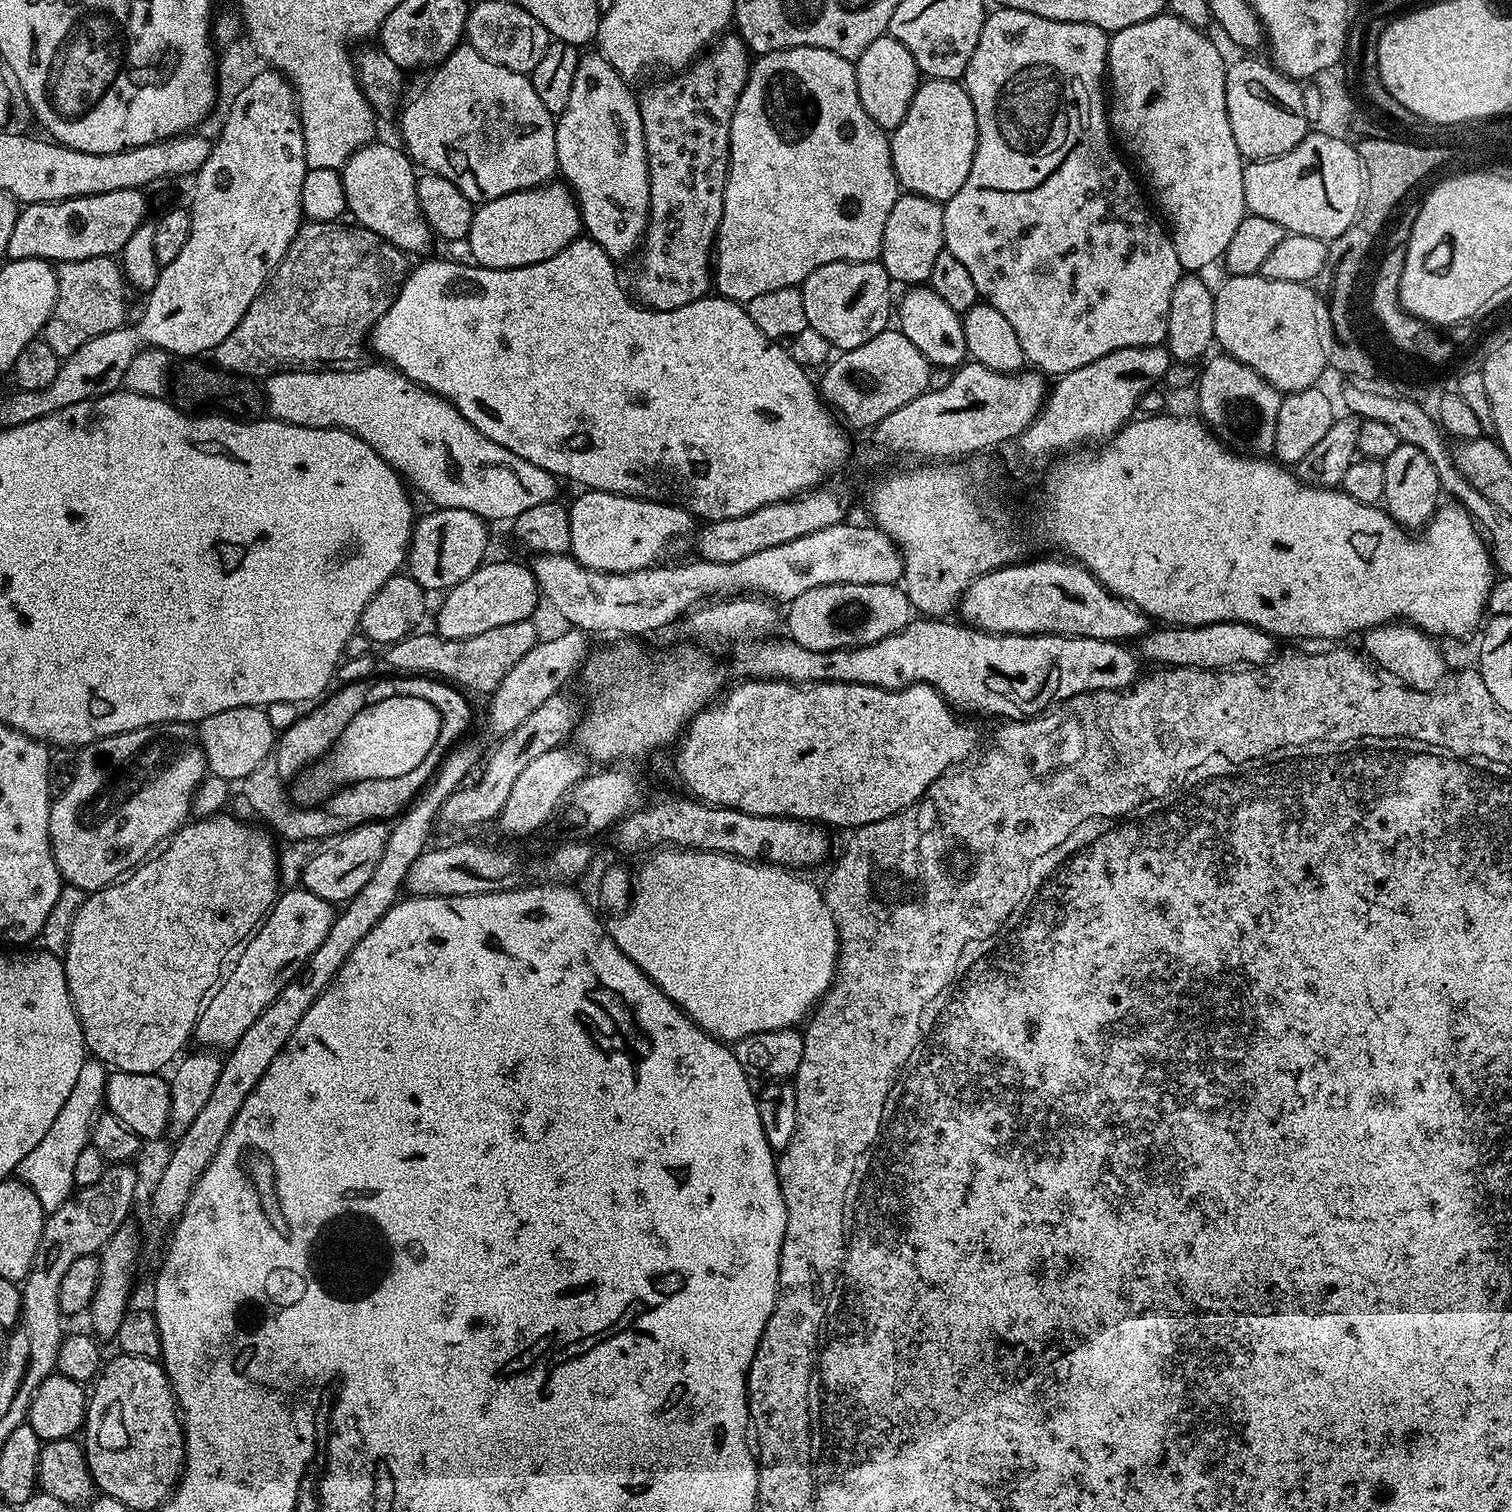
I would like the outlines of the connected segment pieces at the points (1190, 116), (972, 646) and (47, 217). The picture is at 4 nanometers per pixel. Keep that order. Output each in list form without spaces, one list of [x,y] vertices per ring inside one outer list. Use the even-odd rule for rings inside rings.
[[[1161,14],[1146,22],[1138,22],[1134,26],[1126,26],[1126,30],[1111,33],[1108,41],[1108,66],[1106,69],[1106,84],[1110,89],[1110,99],[1107,101],[1108,122],[1111,131],[1115,133],[1125,148],[1134,156],[1148,184],[1148,188],[1159,208],[1168,216],[1168,228],[1172,237],[1172,245],[1178,254],[1181,269],[1186,272],[1200,272],[1212,262],[1216,263],[1223,257],[1226,246],[1230,244],[1234,231],[1247,213],[1245,206],[1244,158],[1234,142],[1233,130],[1230,128],[1228,111],[1226,110],[1226,86],[1224,74],[1226,60],[1220,57],[1220,52],[1204,37],[1201,29],[1188,25],[1180,17],[1171,14]]]
[[[912,618],[905,628],[890,634],[890,638],[882,638],[882,642],[833,652],[806,650],[806,646],[798,646],[790,638],[748,642],[735,649],[737,677],[790,680],[794,684],[837,680],[843,684],[869,684],[875,688],[904,688],[907,684],[928,684],[953,709],[961,713],[981,712],[984,716],[1022,720],[1038,716],[1053,704],[1069,700],[1071,696],[1083,692],[1123,690],[1135,682],[1141,671],[1139,668],[1142,668],[1137,653],[1114,640],[1081,636],[1000,636],[996,632],[979,632],[977,628],[967,627],[960,622],[947,624],[948,622],[944,618]]]
[[[139,188],[110,190],[106,194],[79,196],[73,200],[60,200],[49,204],[26,204],[17,211],[14,231],[10,233],[7,259],[42,259],[49,262],[85,260],[99,256],[115,257],[130,242],[130,234],[146,222],[148,200]]]

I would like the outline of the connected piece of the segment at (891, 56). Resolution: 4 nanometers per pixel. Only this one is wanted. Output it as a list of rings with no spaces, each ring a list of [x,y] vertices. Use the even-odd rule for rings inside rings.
[[[887,34],[879,36],[855,61],[856,81],[858,82],[858,98],[862,98],[862,110],[878,122],[885,130],[897,128],[906,118],[906,110],[910,110],[910,102],[920,89],[922,74],[914,62],[914,56],[902,42],[898,42]]]

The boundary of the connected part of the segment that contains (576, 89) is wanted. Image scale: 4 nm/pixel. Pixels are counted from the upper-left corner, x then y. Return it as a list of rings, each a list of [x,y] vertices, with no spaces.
[[[588,50],[581,55],[578,70],[574,70],[574,82],[570,86],[570,99],[566,110],[556,117],[556,166],[563,183],[571,188],[580,208],[580,222],[587,239],[592,240],[613,262],[621,262],[627,256],[635,257],[641,247],[644,231],[648,228],[650,210],[650,170],[648,151],[642,130],[642,114],[637,93],[631,92],[629,81],[610,66],[599,51]]]

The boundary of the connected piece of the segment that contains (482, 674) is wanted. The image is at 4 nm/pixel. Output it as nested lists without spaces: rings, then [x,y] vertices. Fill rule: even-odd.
[[[531,620],[496,626],[473,638],[444,640],[435,632],[412,633],[385,649],[387,664],[397,673],[441,678],[467,691],[491,694],[514,668],[514,664],[538,642]],[[470,689],[470,690],[469,690]]]

